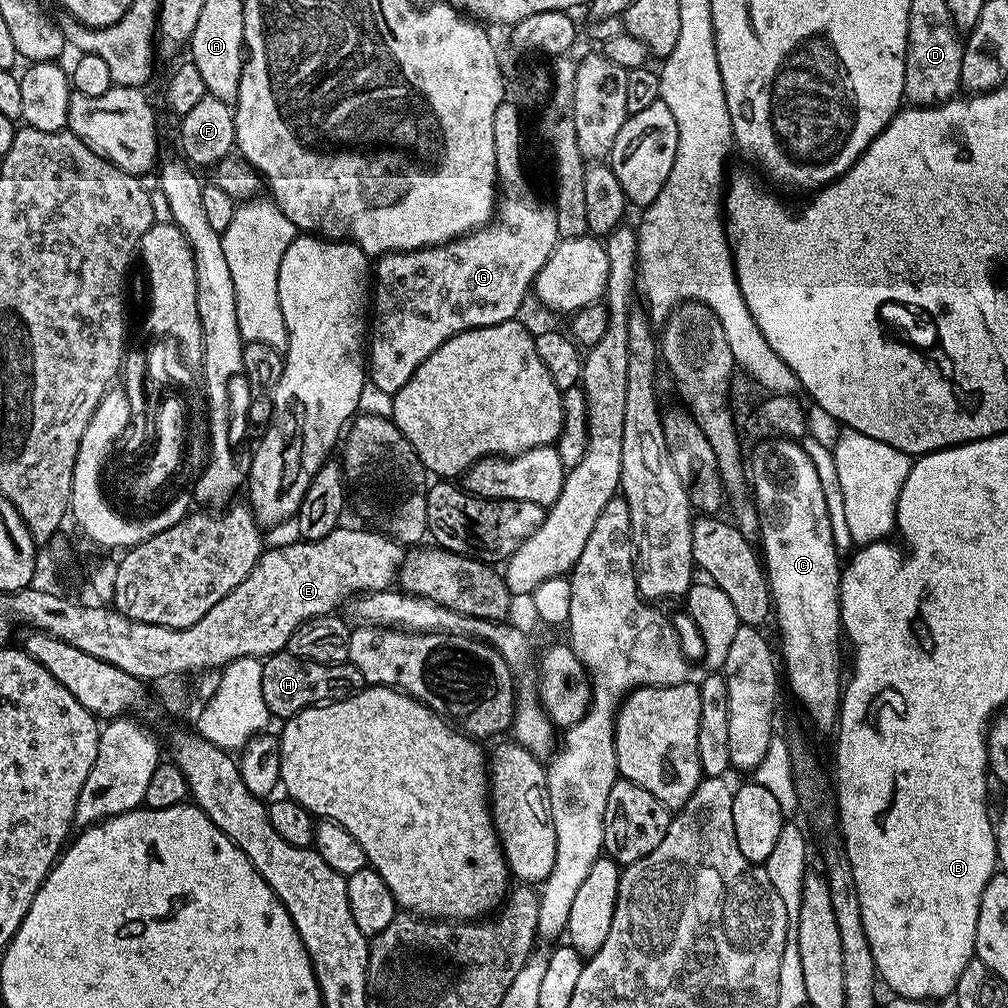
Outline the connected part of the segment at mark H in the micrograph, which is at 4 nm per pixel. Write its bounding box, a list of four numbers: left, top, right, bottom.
[262,651,366,718]

